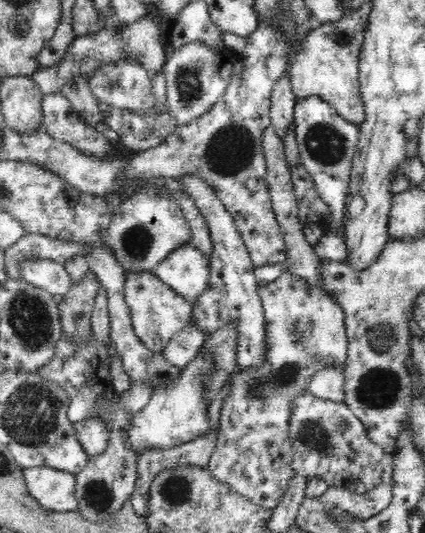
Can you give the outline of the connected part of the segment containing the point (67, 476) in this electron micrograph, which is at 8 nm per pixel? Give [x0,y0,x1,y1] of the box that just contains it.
[23,467,78,511]

